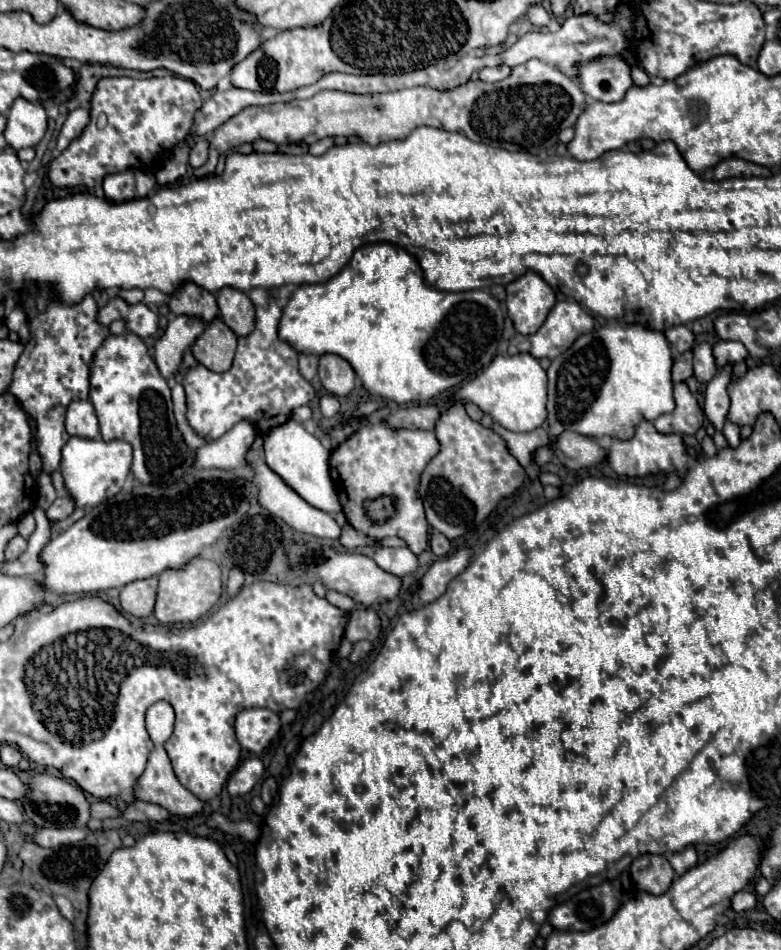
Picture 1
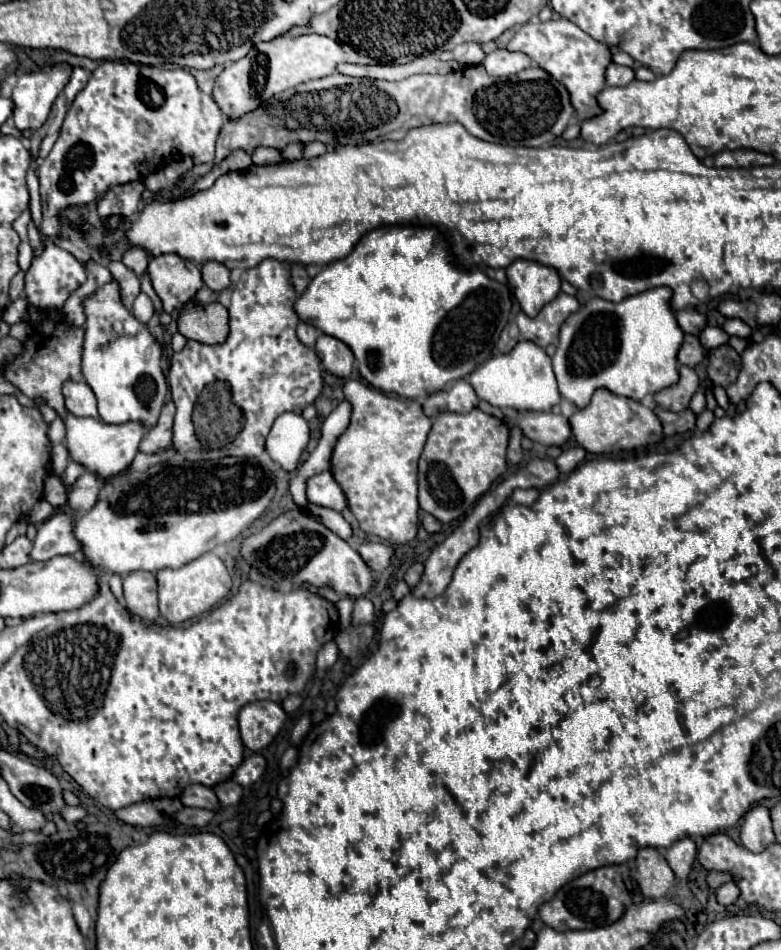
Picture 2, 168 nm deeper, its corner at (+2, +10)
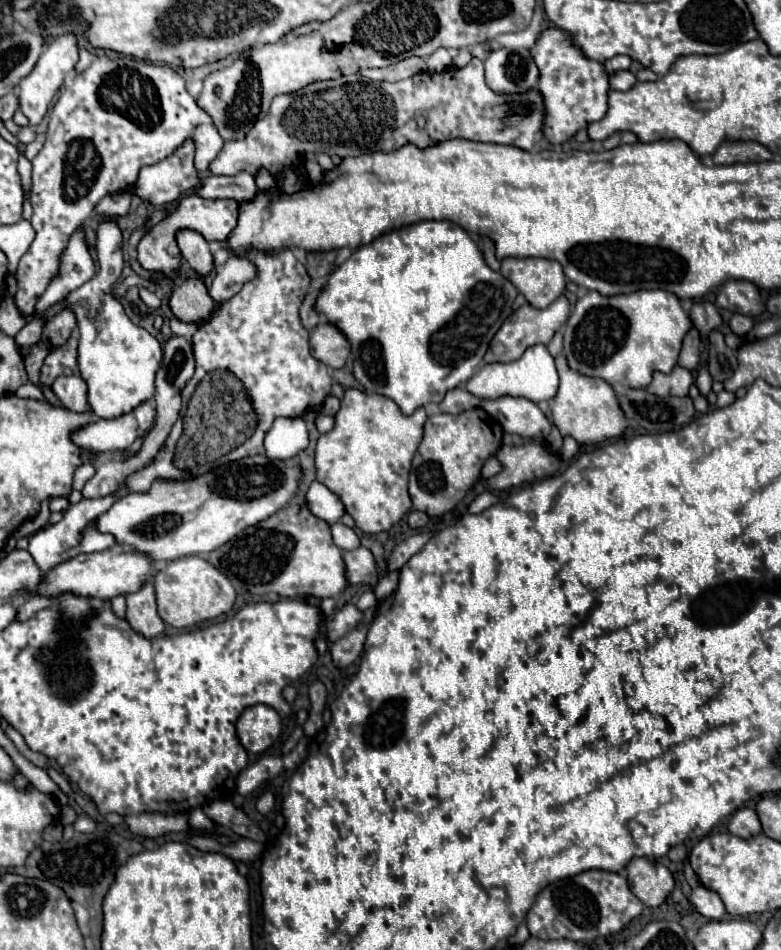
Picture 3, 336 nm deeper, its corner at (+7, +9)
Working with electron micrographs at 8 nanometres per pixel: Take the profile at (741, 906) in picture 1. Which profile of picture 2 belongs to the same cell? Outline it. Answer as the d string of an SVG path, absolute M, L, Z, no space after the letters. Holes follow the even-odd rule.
M724 883L722 887L718 887L718 889L714 891L714 895L716 895L716 901L718 901L720 905L732 905L732 903L738 899L740 889L736 887L736 883Z

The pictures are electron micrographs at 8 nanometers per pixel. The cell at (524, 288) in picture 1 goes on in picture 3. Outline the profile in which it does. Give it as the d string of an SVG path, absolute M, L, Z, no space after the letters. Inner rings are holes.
M505 258L501 274L525 296L525 300L541 310L547 308L565 290L565 274L559 262L547 258Z

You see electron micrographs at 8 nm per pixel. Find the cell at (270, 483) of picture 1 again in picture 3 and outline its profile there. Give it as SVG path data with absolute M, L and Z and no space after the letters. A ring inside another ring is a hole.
M341 522L331 524L331 532L333 532L335 544L337 544L339 548L343 548L343 550L355 550L355 548L359 546L357 534L355 534L351 528L347 528L345 524L341 524Z

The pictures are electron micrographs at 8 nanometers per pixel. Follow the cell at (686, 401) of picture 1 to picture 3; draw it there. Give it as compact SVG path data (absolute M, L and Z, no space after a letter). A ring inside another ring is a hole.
M675 366L671 374L653 374L653 382L647 386L647 390L657 396L687 396L691 384L691 372L683 366Z

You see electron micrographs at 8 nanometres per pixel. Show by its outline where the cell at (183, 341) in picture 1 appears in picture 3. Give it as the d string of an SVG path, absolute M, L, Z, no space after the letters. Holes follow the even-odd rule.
M231 256L225 262L225 268L217 272L217 276L213 278L211 286L209 286L209 294L215 302L225 302L229 300L233 294L237 294L237 290L241 290L241 286L245 282L249 282L249 278L253 278L255 270L253 270L253 262L249 258L237 258Z

